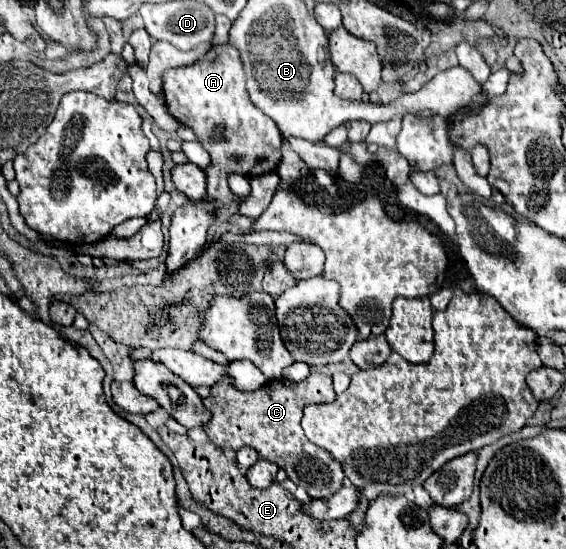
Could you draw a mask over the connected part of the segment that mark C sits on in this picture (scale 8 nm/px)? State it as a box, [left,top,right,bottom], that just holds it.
[204,372,344,500]

